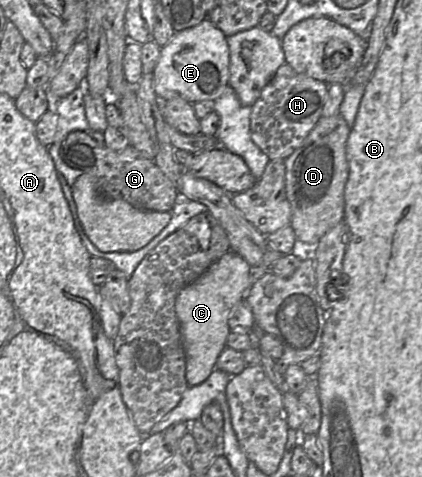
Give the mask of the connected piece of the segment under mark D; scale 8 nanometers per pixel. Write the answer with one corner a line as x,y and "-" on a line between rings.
340,114
321,116
302,145
284,160
285,189
292,210
291,226
299,245
318,245
322,236
344,220
344,190
349,177
346,144
350,131

